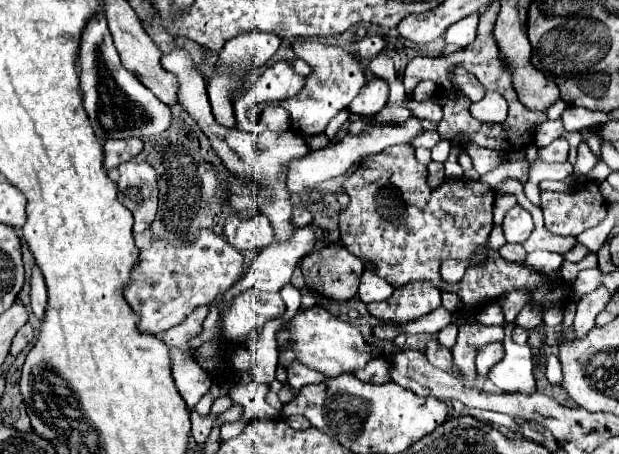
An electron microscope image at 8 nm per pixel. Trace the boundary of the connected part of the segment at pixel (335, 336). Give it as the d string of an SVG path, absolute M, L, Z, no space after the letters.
M312 306L308 310L300 310L294 320L290 320L278 334L278 352L282 362L304 362L306 366L322 372L324 376L340 376L346 372L356 372L366 366L368 360L372 360L374 354L382 352L378 346L372 346L364 340L360 330L342 320L340 316L330 314L322 306Z

